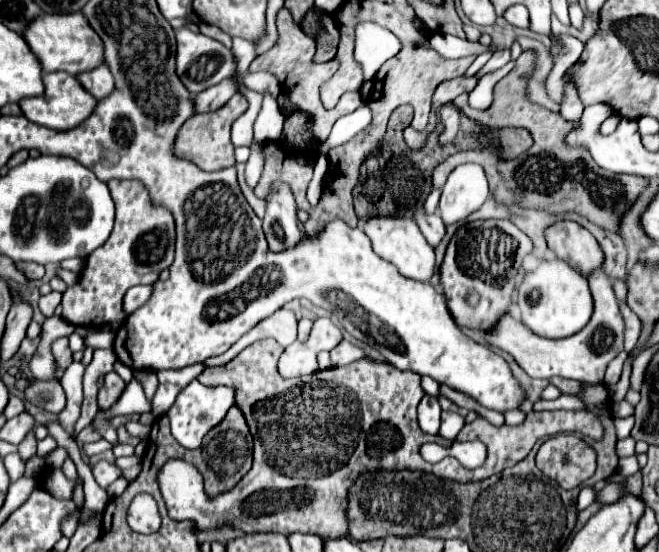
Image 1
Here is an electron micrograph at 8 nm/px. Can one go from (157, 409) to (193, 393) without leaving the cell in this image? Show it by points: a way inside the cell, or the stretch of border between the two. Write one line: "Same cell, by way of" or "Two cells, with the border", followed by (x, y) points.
Two cells, with the border (166, 415), (168, 410), (174, 406), (178, 394), (192, 380), (198, 378)

